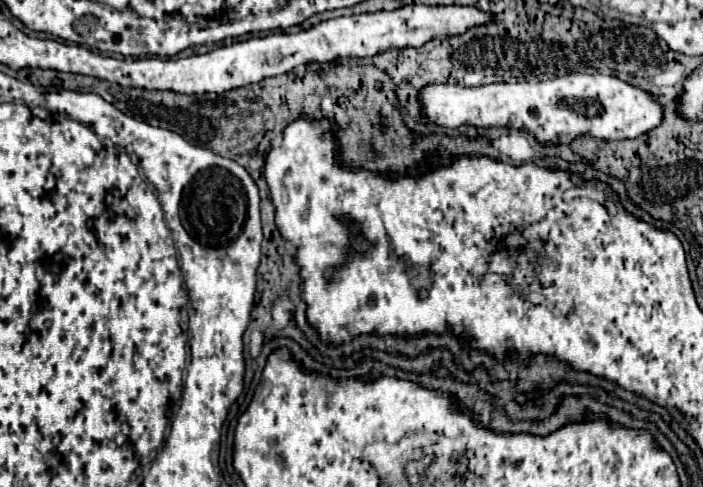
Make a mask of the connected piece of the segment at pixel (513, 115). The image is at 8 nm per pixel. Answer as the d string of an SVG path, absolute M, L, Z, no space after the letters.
M570 73L548 79L548 83L494 83L472 89L458 85L432 85L422 89L420 101L424 105L426 121L444 127L508 125L532 131L540 141L548 139L548 143L568 143L578 135L634 139L658 127L664 119L658 95L602 73Z

